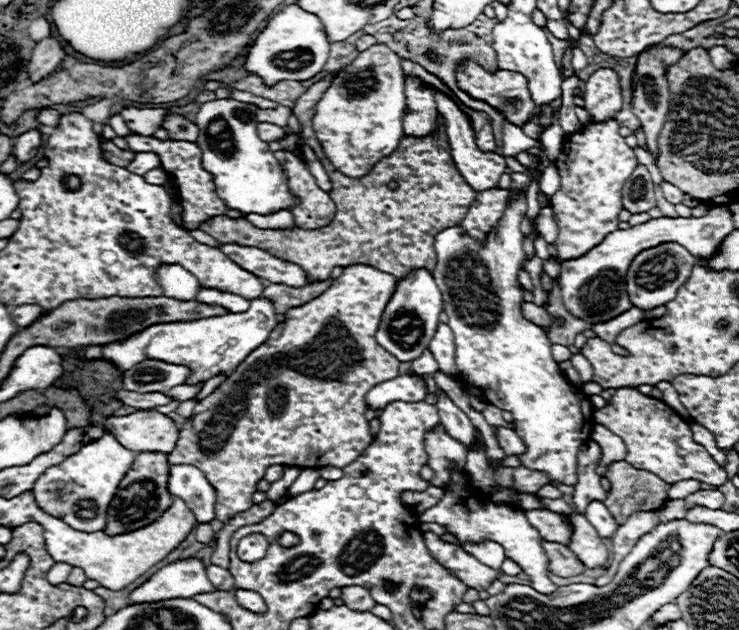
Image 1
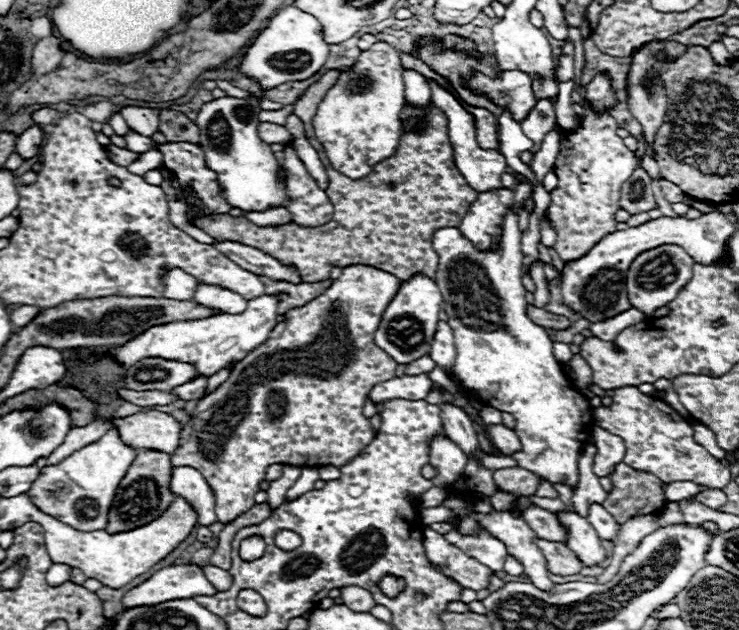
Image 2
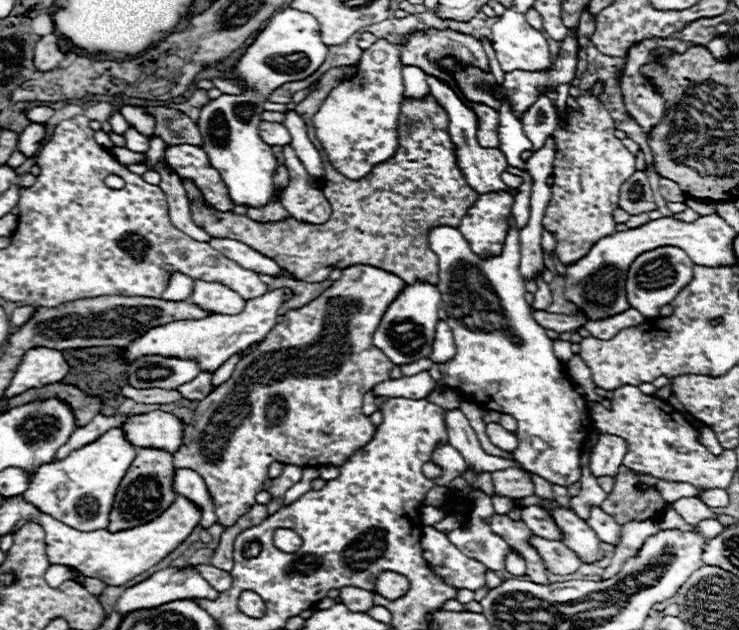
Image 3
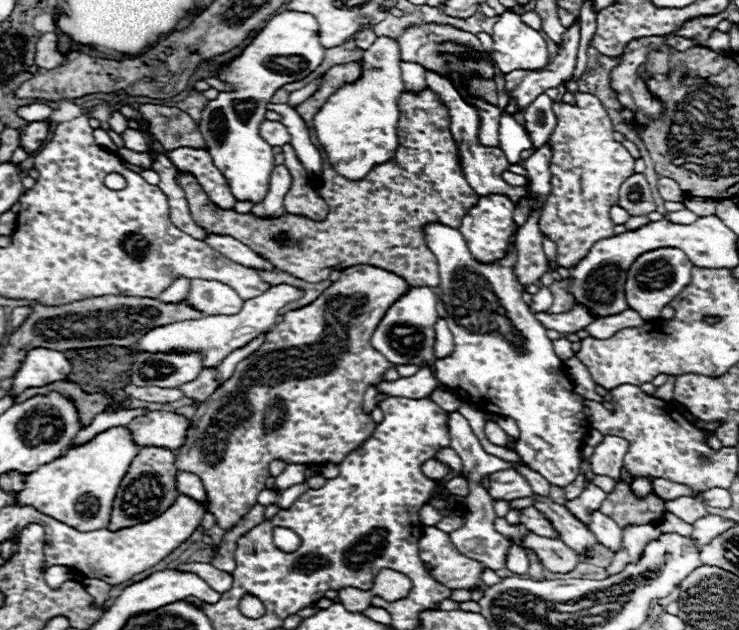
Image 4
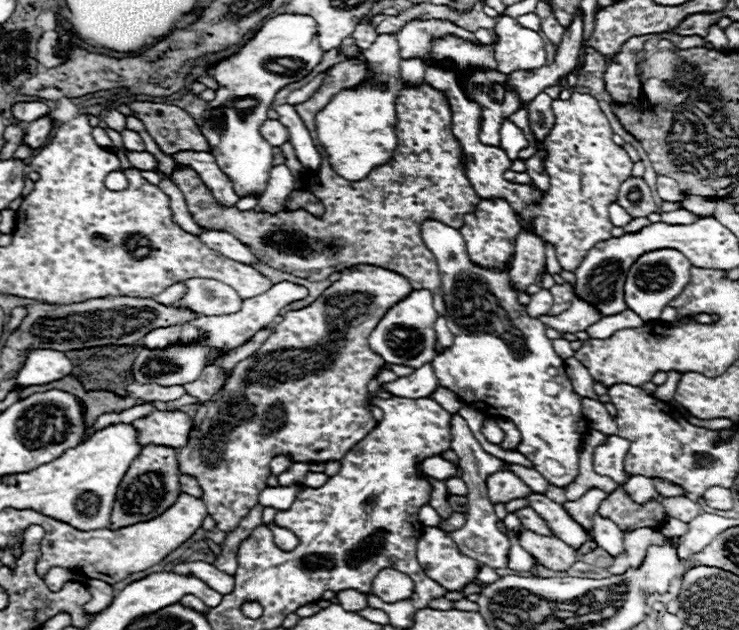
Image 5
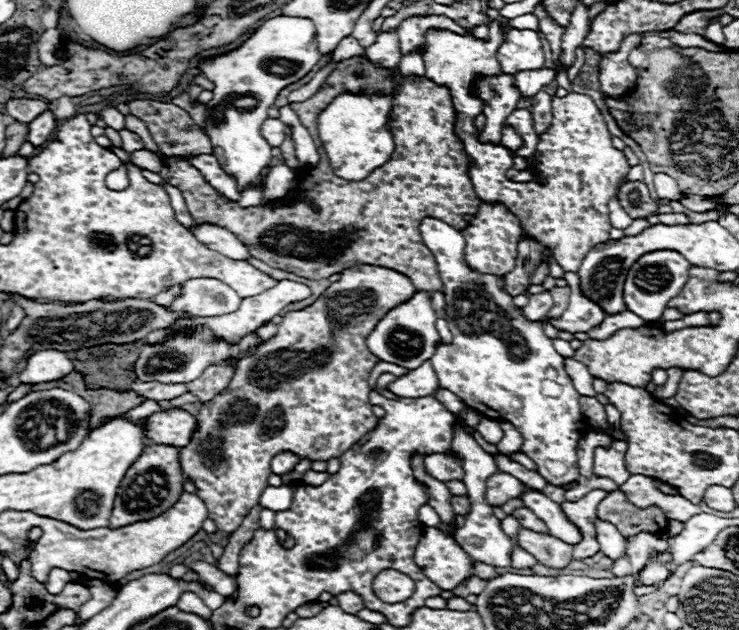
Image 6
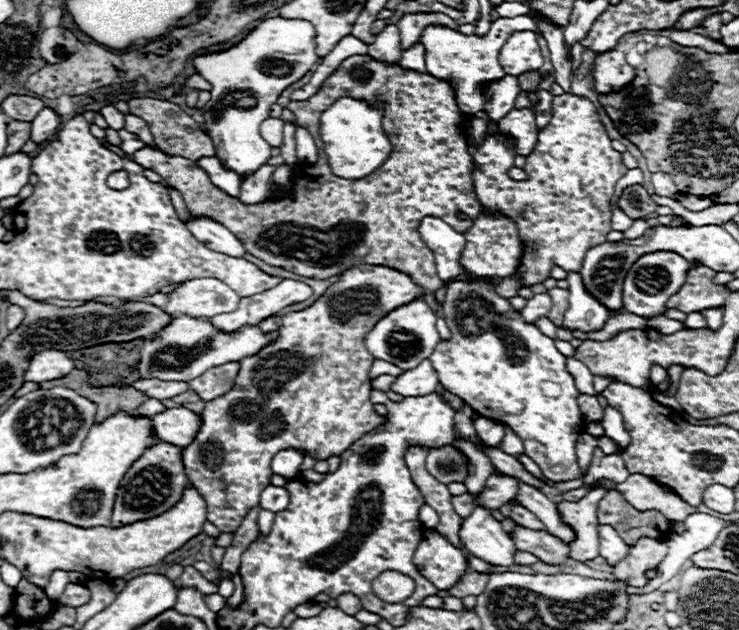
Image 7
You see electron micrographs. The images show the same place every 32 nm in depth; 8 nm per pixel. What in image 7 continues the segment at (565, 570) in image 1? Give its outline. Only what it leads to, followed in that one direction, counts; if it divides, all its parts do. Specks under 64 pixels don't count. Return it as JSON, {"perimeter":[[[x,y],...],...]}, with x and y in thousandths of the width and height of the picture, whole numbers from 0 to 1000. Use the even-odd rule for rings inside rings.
{"perimeter":[[[698,835],[690,844],[690,854],[693,854],[693,860],[698,863],[701,873],[720,876],[733,892],[758,895],[758,892],[763,892],[769,886],[769,867],[760,863],[752,851],[747,851],[742,844],[725,844],[725,841]]]}

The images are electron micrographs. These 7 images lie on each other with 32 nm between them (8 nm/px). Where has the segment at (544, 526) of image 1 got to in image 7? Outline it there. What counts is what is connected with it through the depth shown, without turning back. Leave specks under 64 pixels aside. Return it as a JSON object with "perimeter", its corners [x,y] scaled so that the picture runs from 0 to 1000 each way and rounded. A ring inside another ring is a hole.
{"perimeter":[[[696,800],[693,803],[693,813],[690,813],[690,822],[701,832],[701,835],[709,835],[709,838],[720,838],[720,841],[739,841],[736,832],[717,813],[712,810],[709,803],[704,800]]]}

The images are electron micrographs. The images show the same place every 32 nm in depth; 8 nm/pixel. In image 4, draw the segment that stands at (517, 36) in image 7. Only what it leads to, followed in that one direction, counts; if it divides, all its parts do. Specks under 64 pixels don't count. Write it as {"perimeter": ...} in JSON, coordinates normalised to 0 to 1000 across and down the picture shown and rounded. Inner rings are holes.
{"perimeter":[[[682,19],[666,48],[668,95],[679,117],[693,111],[731,111],[742,105],[739,63],[731,51],[704,35],[704,25]]]}

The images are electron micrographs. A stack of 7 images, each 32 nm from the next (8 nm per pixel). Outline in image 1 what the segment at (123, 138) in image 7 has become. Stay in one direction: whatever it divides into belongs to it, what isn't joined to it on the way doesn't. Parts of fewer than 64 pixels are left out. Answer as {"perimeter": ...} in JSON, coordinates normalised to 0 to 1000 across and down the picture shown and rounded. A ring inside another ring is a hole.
{"perimeter":[[[173,213],[171,225],[173,225],[173,235],[184,244],[187,241],[211,241],[211,244],[217,244],[219,267],[227,276],[233,276],[233,283],[241,292],[244,317],[246,317],[246,327],[249,327],[249,352],[252,352],[254,362],[268,362],[268,356],[273,349],[309,337],[309,327],[292,308],[287,276],[273,267],[273,238],[268,235],[268,229],[252,225],[252,222],[222,222],[219,225],[219,222],[211,222],[206,216],[189,216],[189,213]]]}

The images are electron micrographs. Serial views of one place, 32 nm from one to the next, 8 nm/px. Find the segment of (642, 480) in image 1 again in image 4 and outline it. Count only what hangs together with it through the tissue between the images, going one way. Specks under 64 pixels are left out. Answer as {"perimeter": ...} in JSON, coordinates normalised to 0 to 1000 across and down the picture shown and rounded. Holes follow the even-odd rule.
{"perimeter":[[[834,768],[831,781],[825,781],[812,803],[812,813],[844,838],[850,832],[890,832],[899,822],[901,810],[890,787],[882,784],[871,794],[861,794],[850,775]]]}

